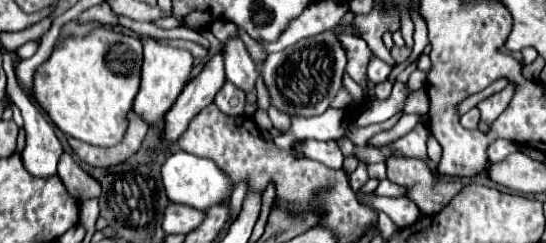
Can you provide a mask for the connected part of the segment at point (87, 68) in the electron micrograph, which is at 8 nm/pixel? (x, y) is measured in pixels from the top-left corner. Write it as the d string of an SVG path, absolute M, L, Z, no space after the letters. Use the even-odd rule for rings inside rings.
M93 29L85 37L67 37L59 41L51 57L37 67L33 99L61 133L89 145L113 147L125 135L127 113L139 91L141 63L143 47L137 37L107 29Z

